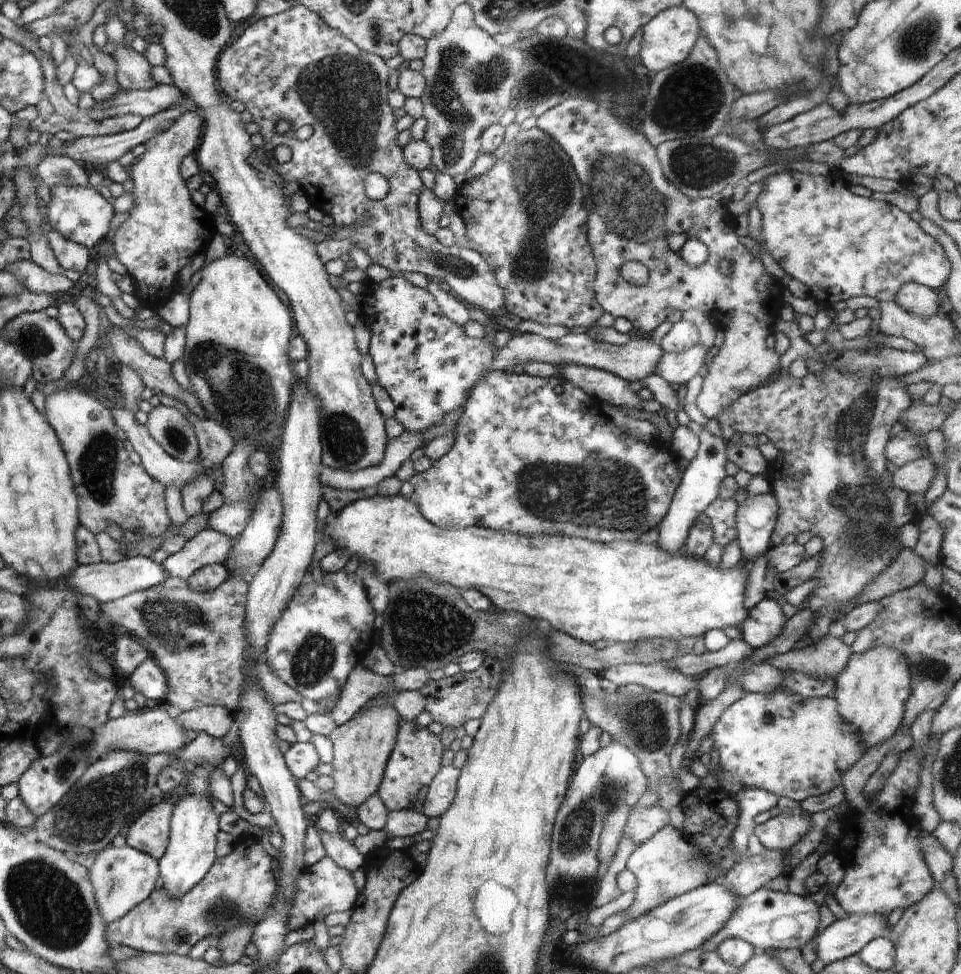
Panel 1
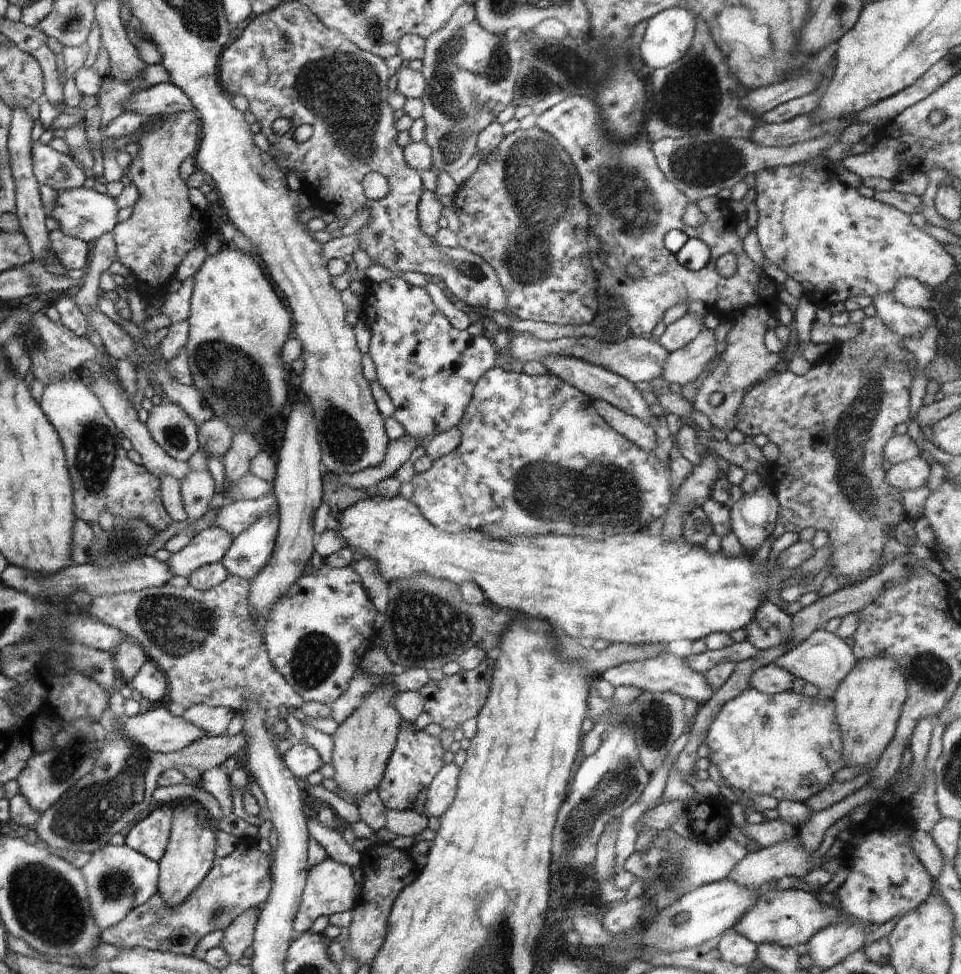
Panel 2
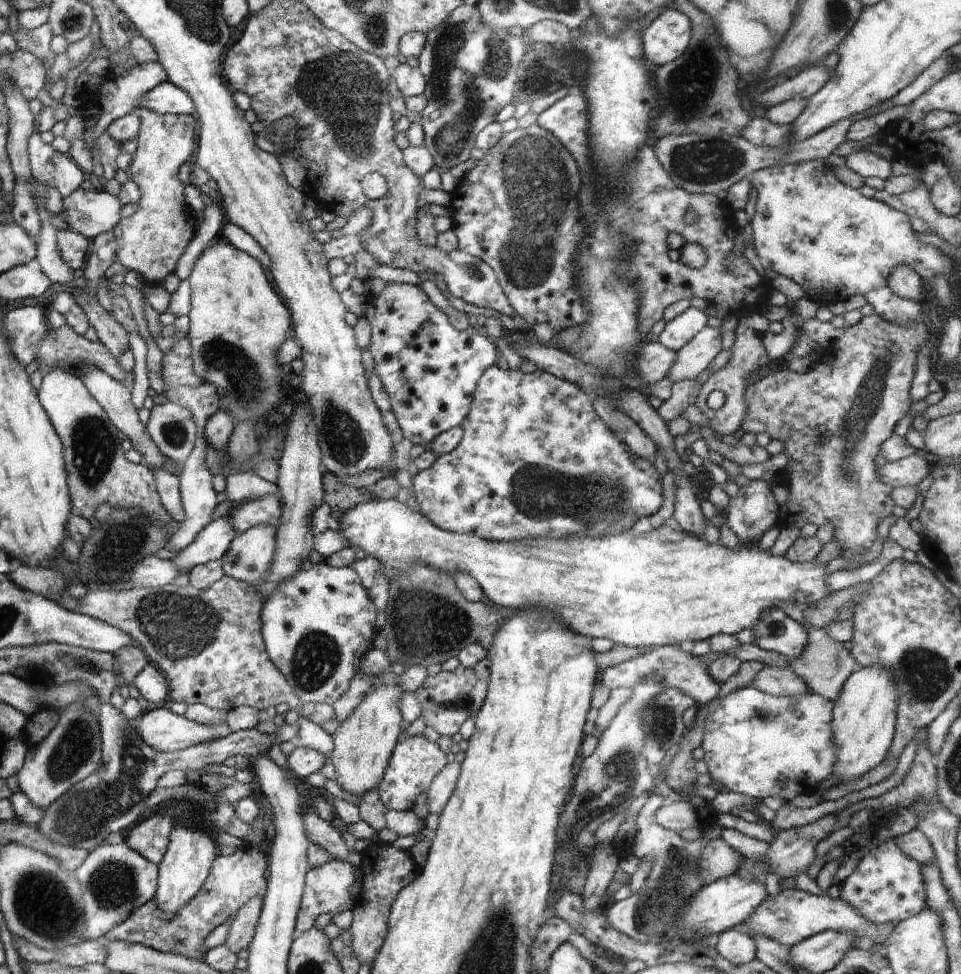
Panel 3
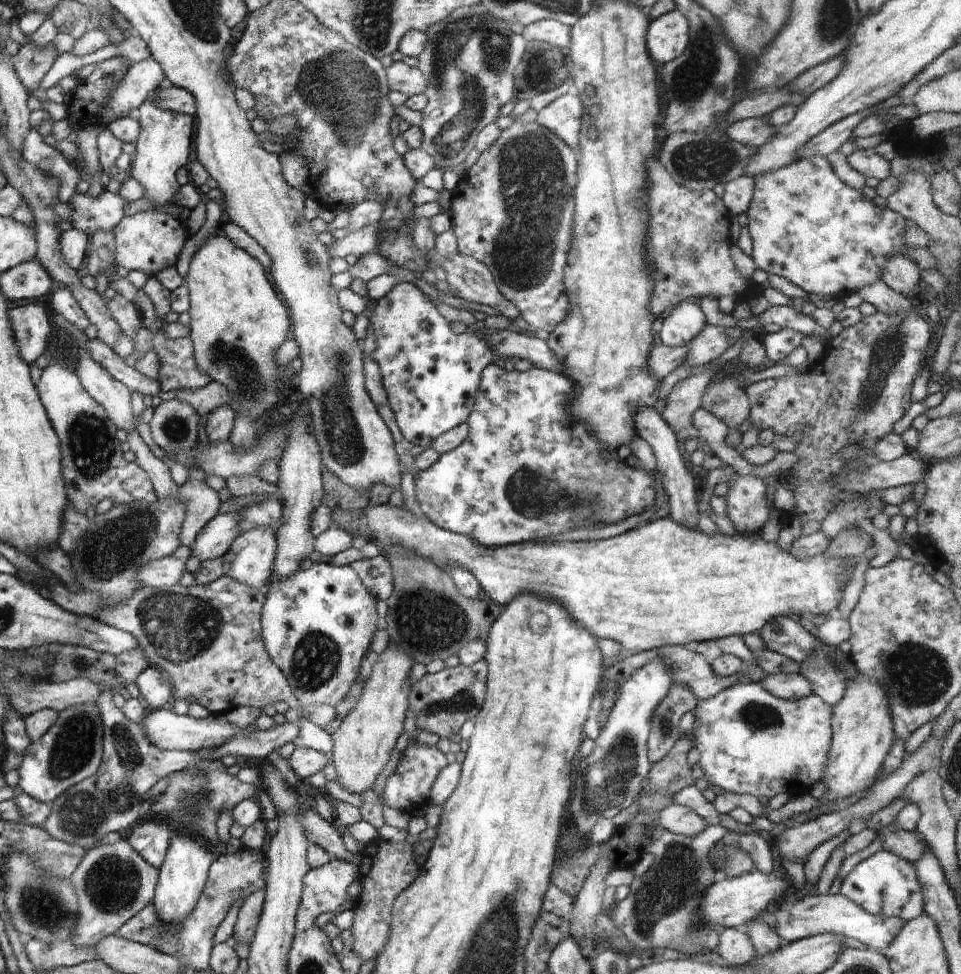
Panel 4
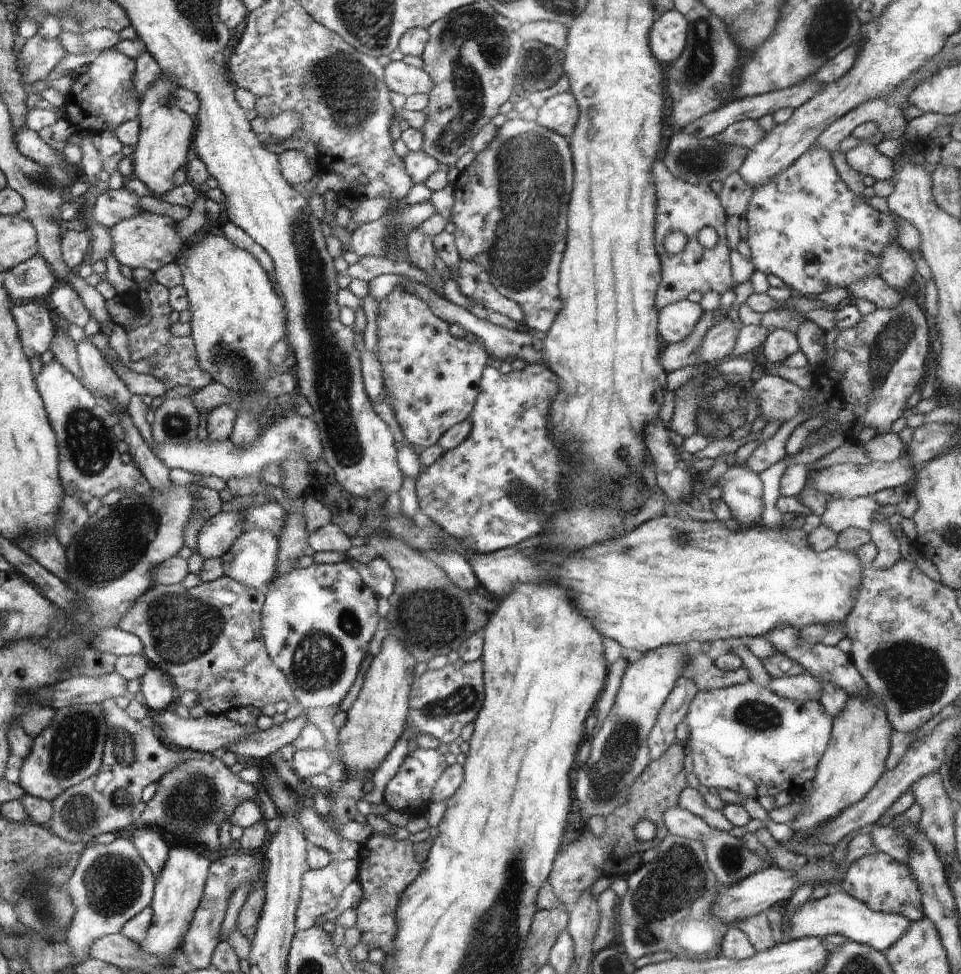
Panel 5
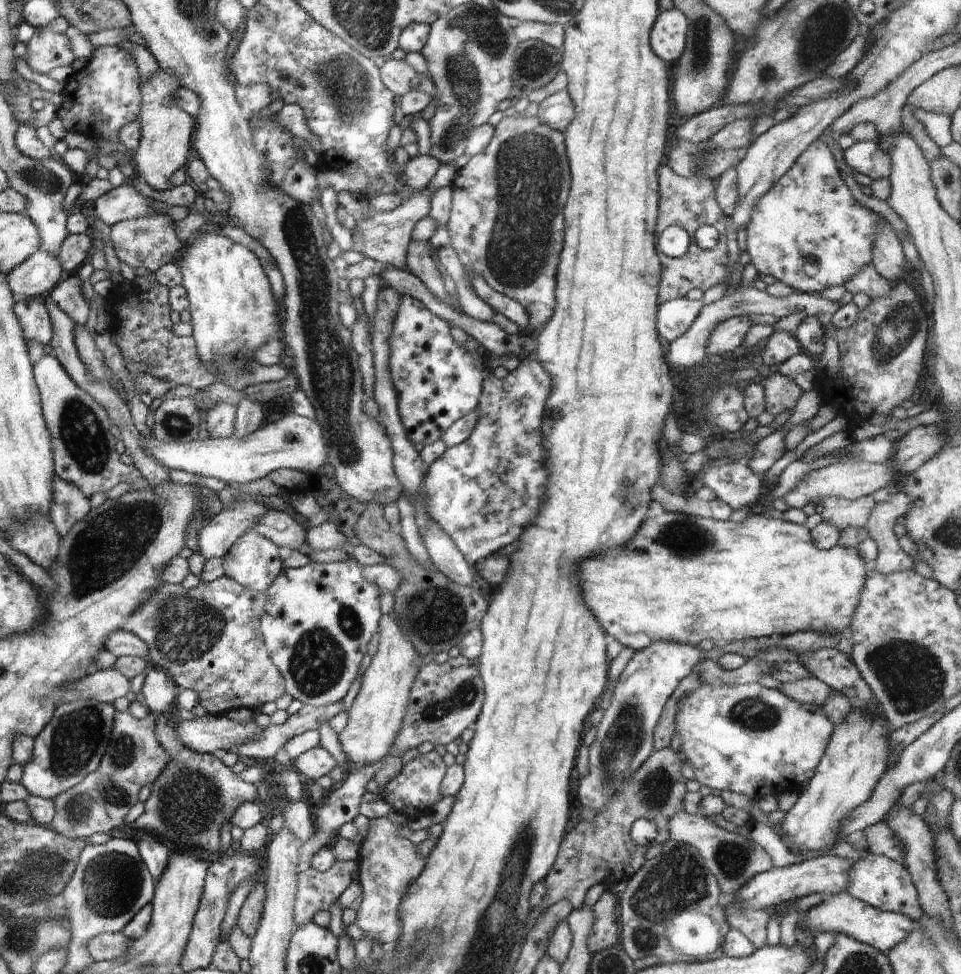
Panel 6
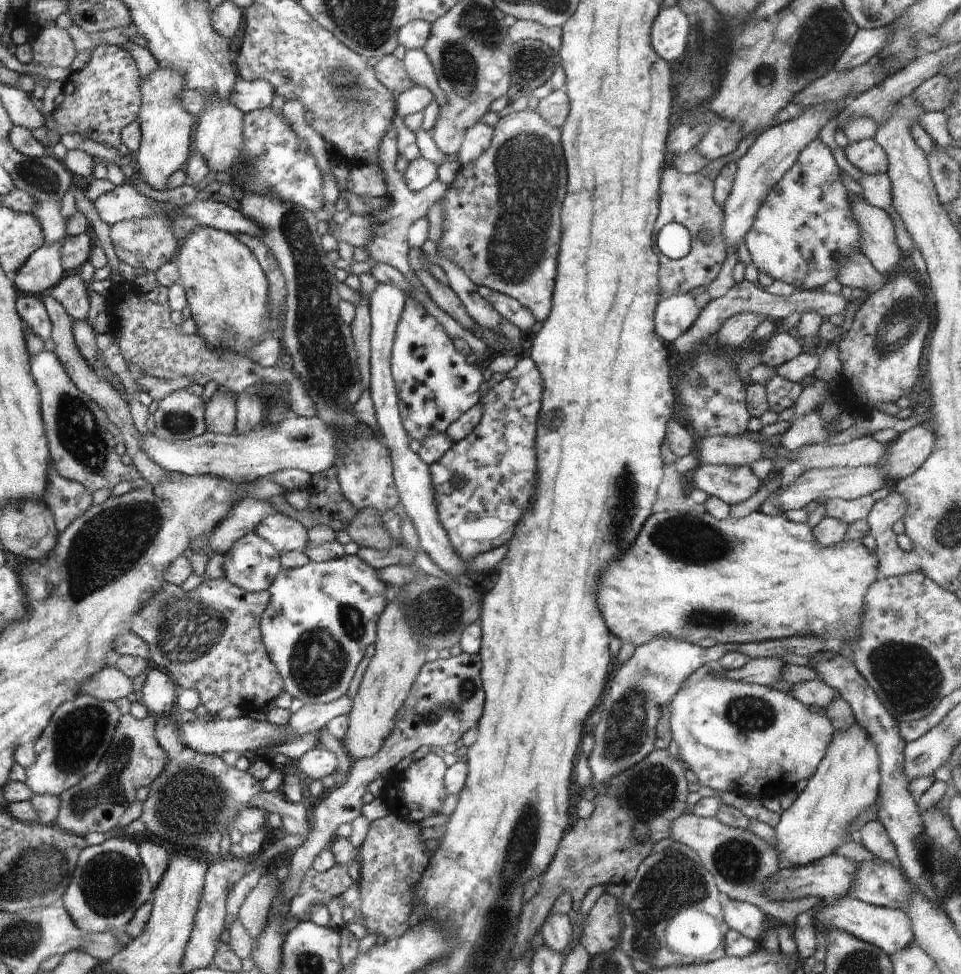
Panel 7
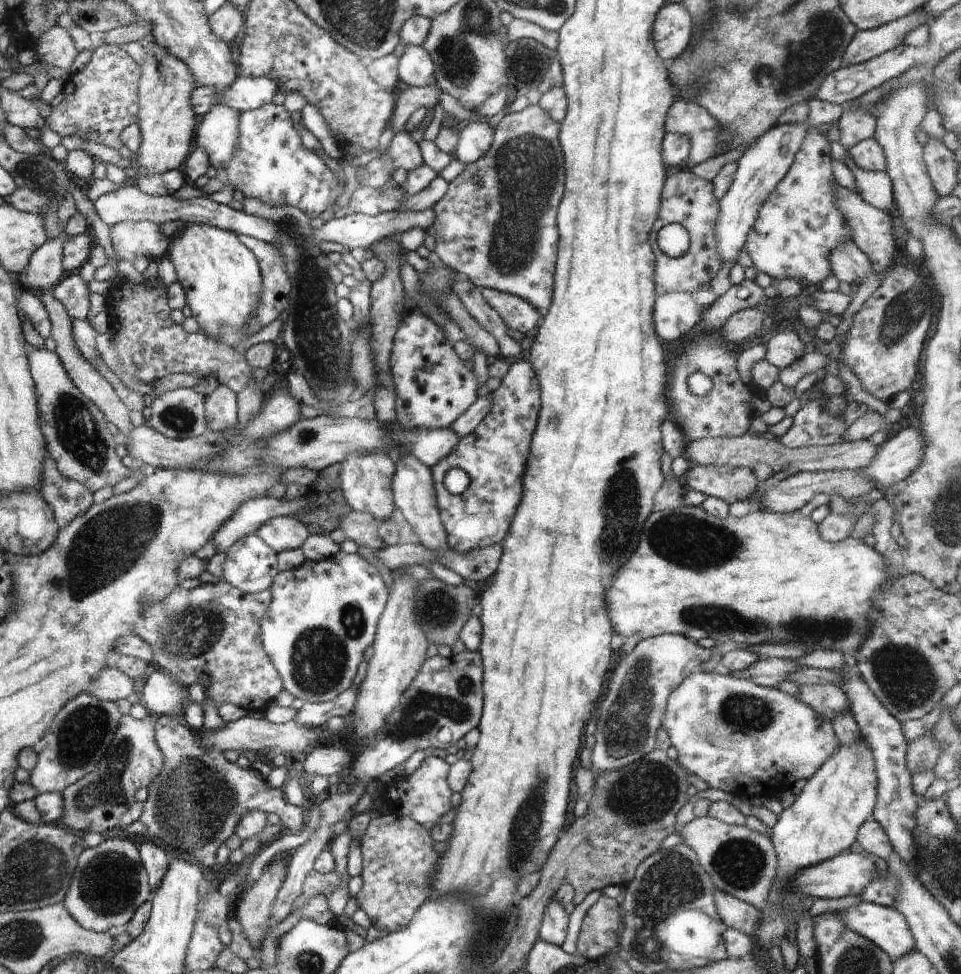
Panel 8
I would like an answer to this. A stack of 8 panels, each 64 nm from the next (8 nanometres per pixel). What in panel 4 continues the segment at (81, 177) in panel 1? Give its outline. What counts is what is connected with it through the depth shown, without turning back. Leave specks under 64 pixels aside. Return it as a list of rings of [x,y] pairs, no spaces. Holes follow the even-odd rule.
[[[36,127],[32,128],[28,133],[28,136],[24,138],[24,144],[22,144],[22,157],[28,161],[28,164],[32,164],[34,168],[38,168],[44,172],[44,174],[52,174],[60,180],[60,190],[58,190],[59,200],[65,204],[70,203],[70,198],[76,193],[76,186],[81,181],[80,174],[76,167],[72,166],[72,161],[69,161],[58,149],[44,143],[43,136],[38,132]]]

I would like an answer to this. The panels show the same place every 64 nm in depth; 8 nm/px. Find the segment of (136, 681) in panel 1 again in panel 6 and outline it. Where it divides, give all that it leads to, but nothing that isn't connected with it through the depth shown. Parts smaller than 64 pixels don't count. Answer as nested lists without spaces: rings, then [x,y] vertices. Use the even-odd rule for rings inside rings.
[[[152,668],[144,680],[141,691],[144,704],[152,714],[168,715],[181,689],[172,676],[162,668]]]

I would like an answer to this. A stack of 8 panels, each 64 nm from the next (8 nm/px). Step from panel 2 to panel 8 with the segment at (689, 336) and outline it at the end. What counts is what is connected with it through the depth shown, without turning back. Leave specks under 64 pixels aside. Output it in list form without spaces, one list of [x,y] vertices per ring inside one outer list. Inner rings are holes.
[[[701,287],[691,293],[657,295],[653,310],[656,334],[670,342],[693,334],[716,298],[713,289]]]

